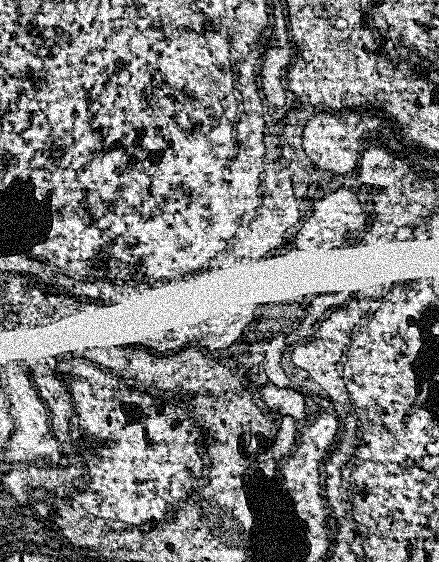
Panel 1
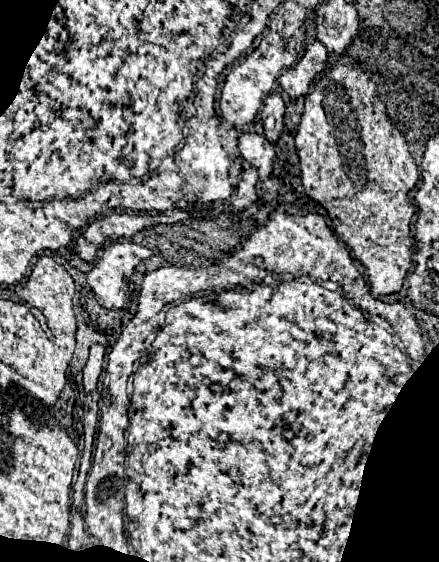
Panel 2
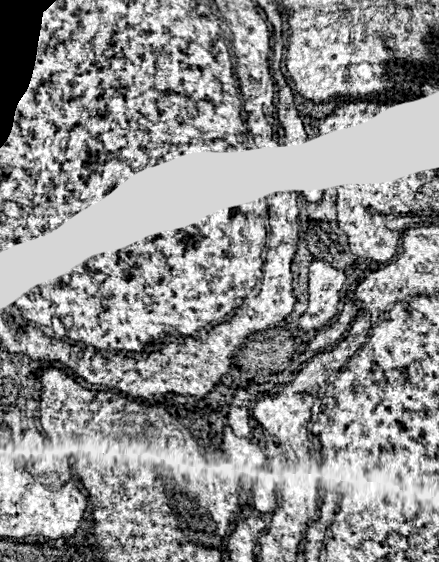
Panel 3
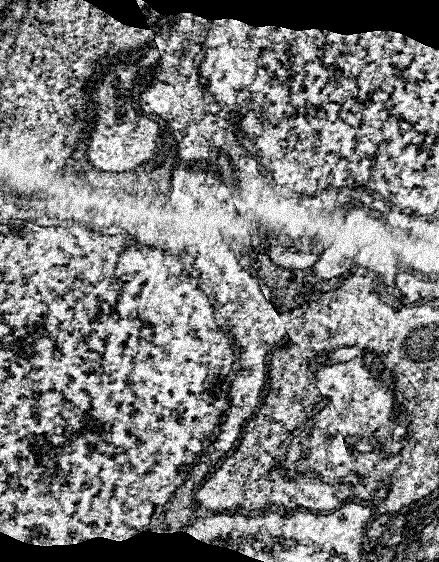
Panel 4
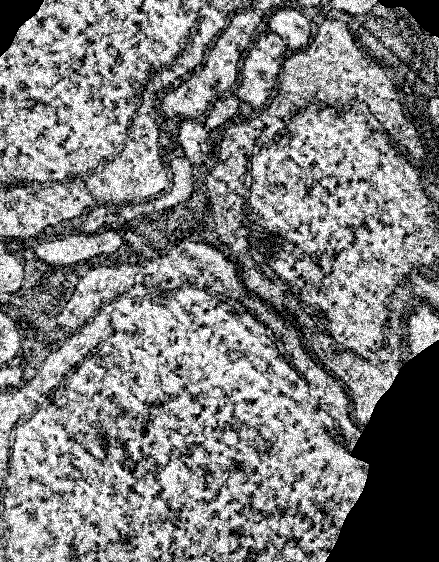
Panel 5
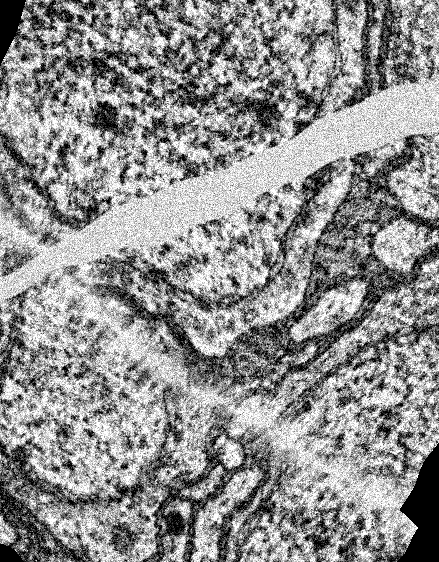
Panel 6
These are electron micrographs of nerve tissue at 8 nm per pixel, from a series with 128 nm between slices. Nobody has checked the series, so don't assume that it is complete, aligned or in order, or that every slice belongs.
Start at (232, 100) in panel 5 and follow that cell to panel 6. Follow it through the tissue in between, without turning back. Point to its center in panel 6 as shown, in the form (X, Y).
(198, 492)

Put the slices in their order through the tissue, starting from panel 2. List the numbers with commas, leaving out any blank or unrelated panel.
2, 3, 4, 1, 6, 5

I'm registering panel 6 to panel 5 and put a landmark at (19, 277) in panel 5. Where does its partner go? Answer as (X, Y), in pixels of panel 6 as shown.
(376, 258)

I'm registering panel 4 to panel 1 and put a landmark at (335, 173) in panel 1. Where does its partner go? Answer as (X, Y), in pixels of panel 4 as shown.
(163, 147)

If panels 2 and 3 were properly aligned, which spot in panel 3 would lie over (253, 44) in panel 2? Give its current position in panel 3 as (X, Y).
(299, 540)

